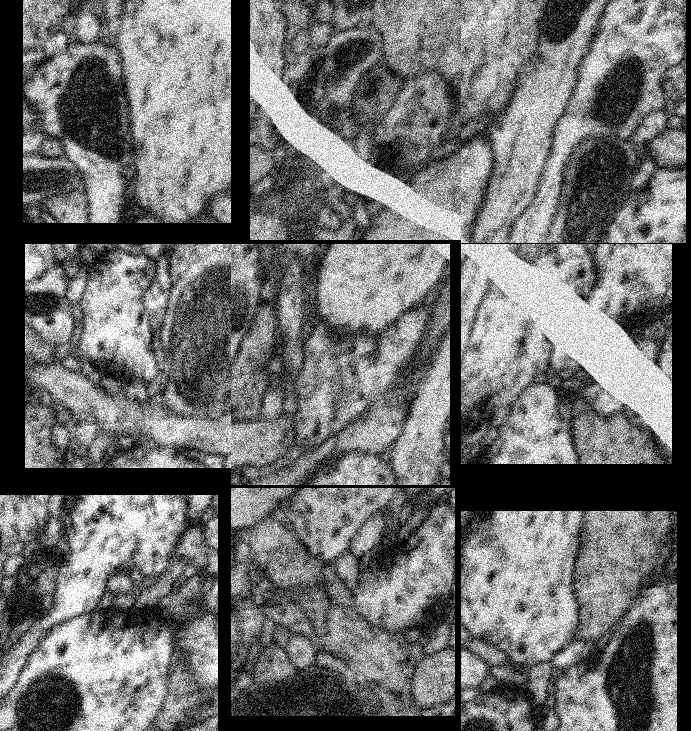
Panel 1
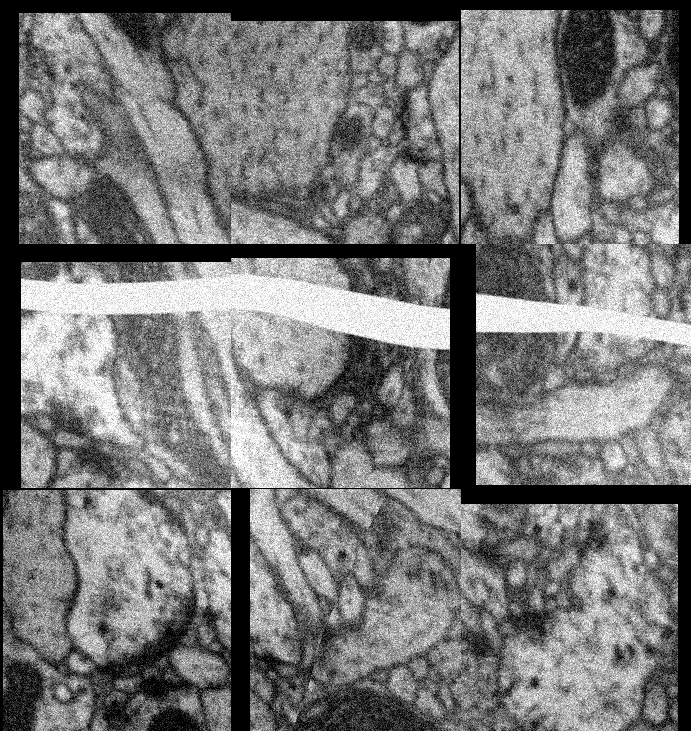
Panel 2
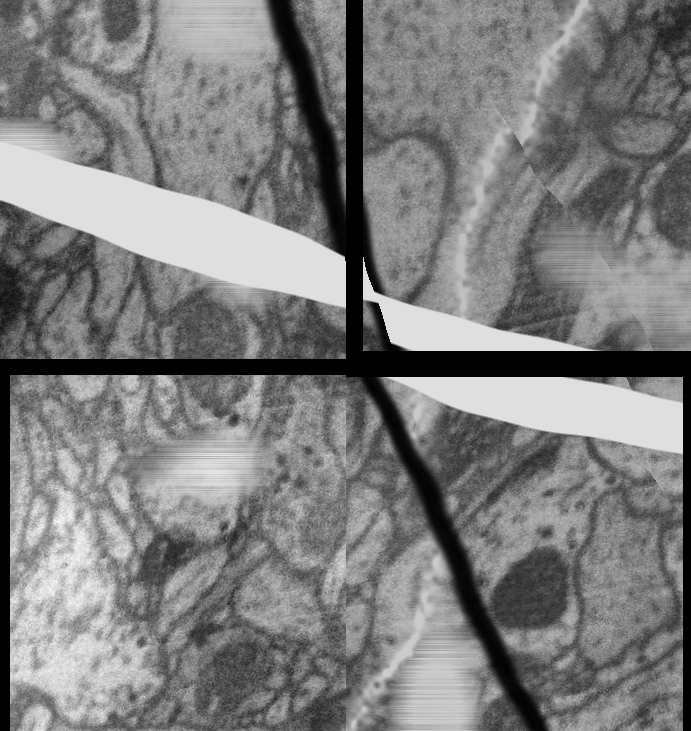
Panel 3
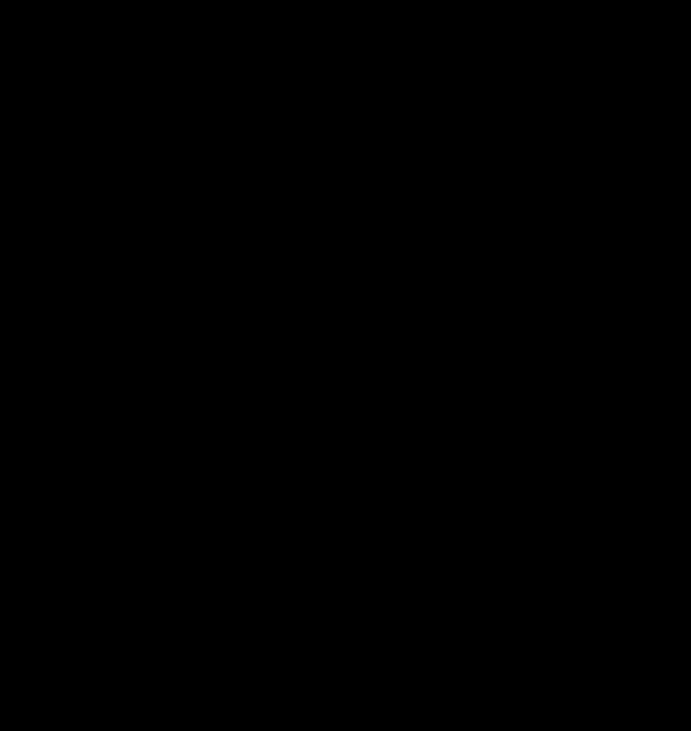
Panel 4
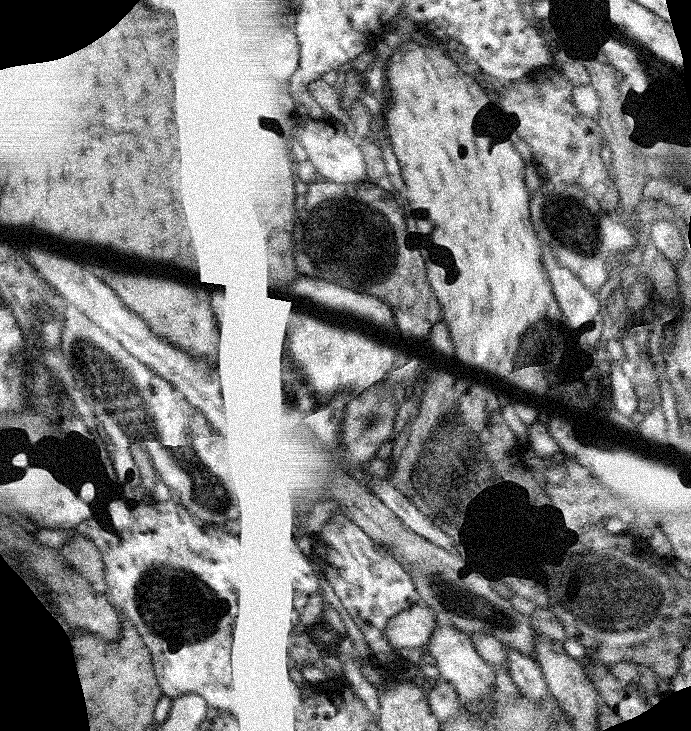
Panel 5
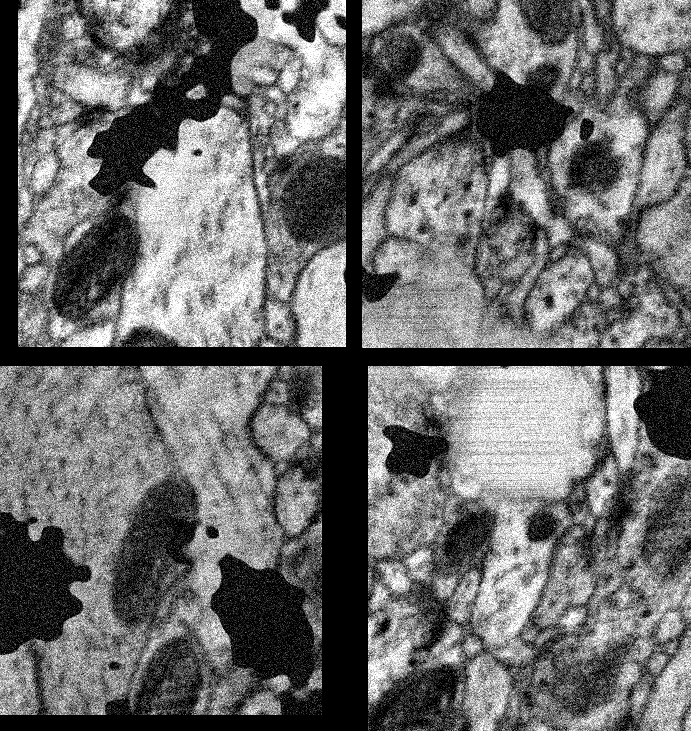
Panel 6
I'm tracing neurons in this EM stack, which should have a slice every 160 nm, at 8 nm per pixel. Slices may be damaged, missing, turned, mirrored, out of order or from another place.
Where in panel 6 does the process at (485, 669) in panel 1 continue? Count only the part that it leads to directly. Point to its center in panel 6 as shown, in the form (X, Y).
(396, 261)

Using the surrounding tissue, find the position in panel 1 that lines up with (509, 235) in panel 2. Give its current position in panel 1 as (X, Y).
(186, 262)

